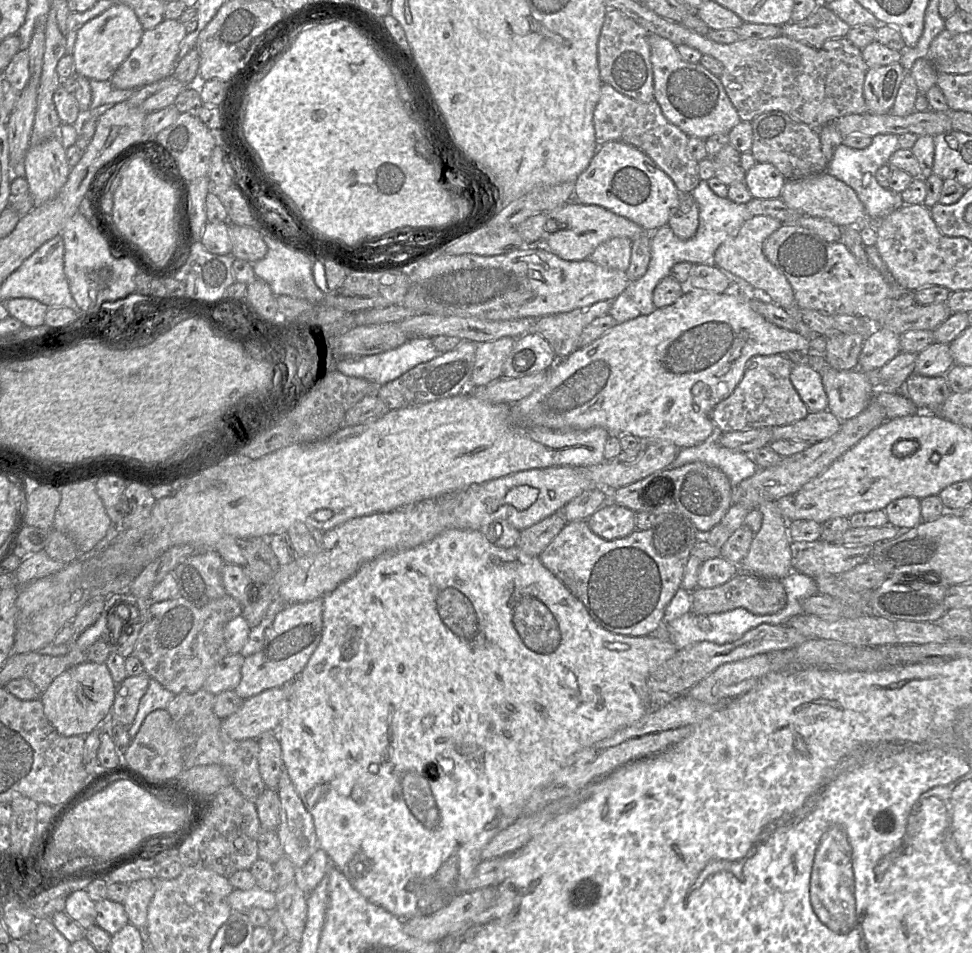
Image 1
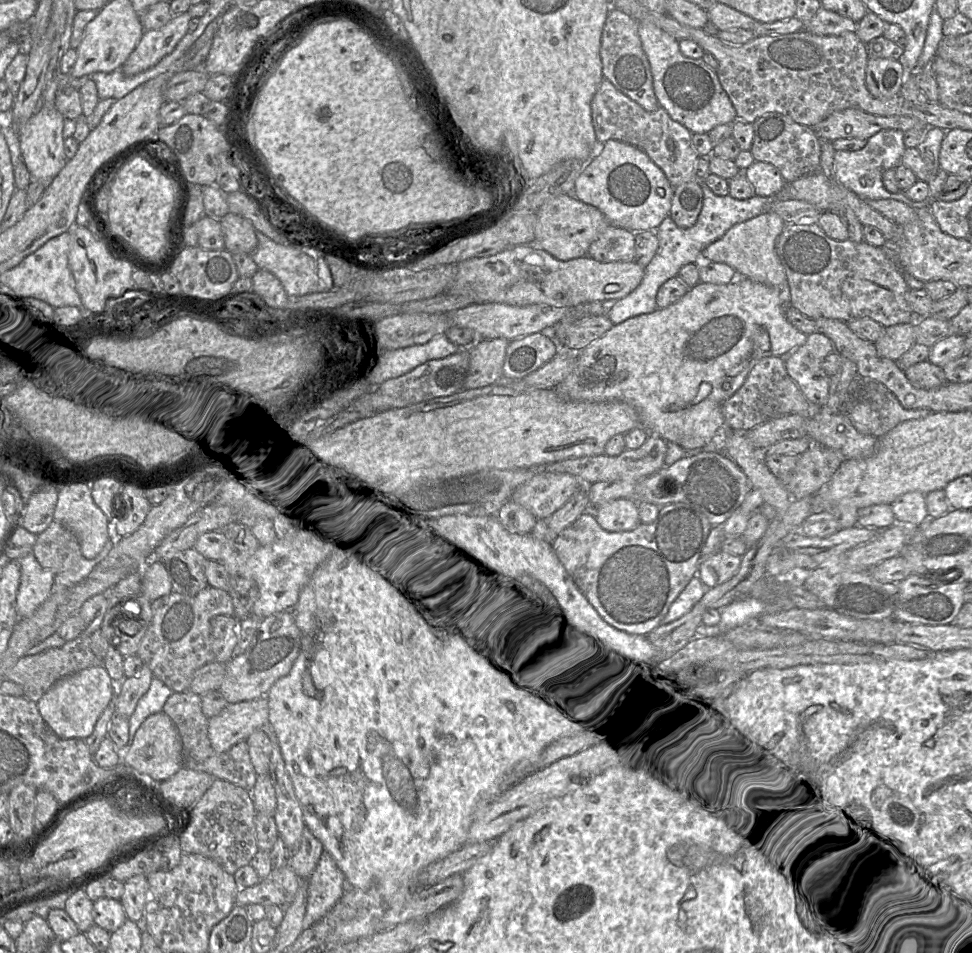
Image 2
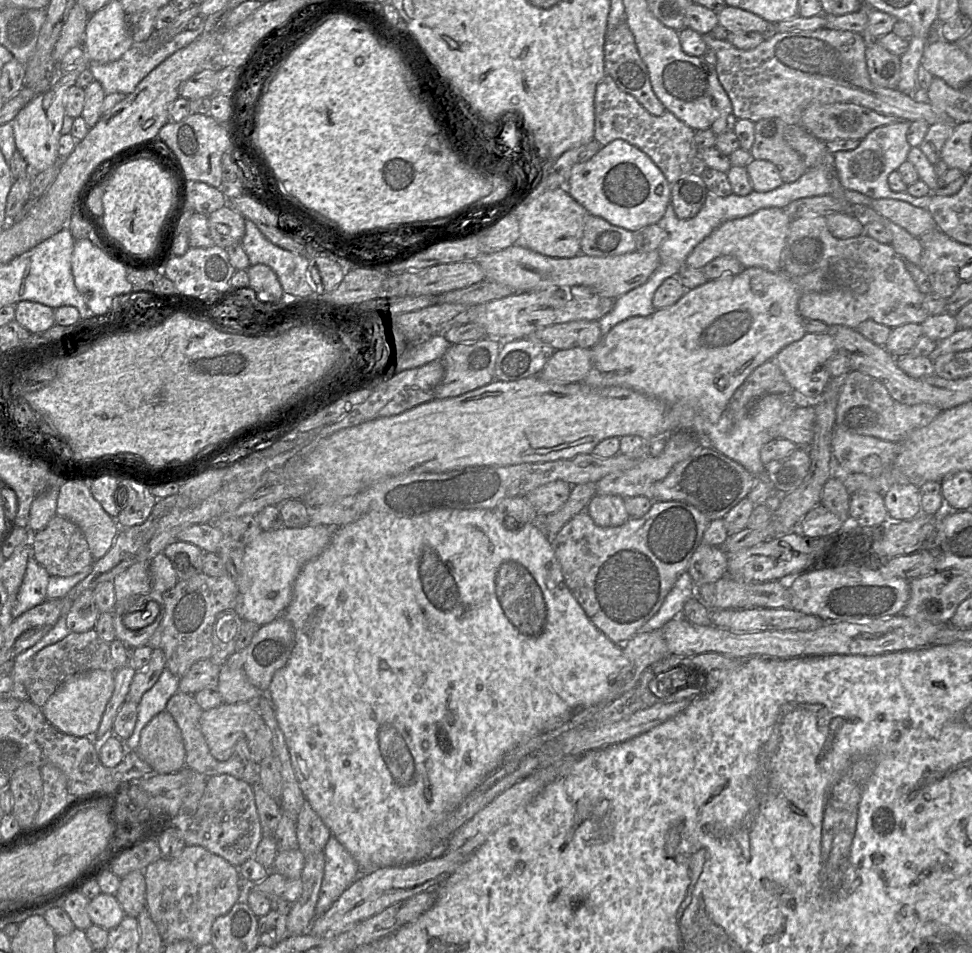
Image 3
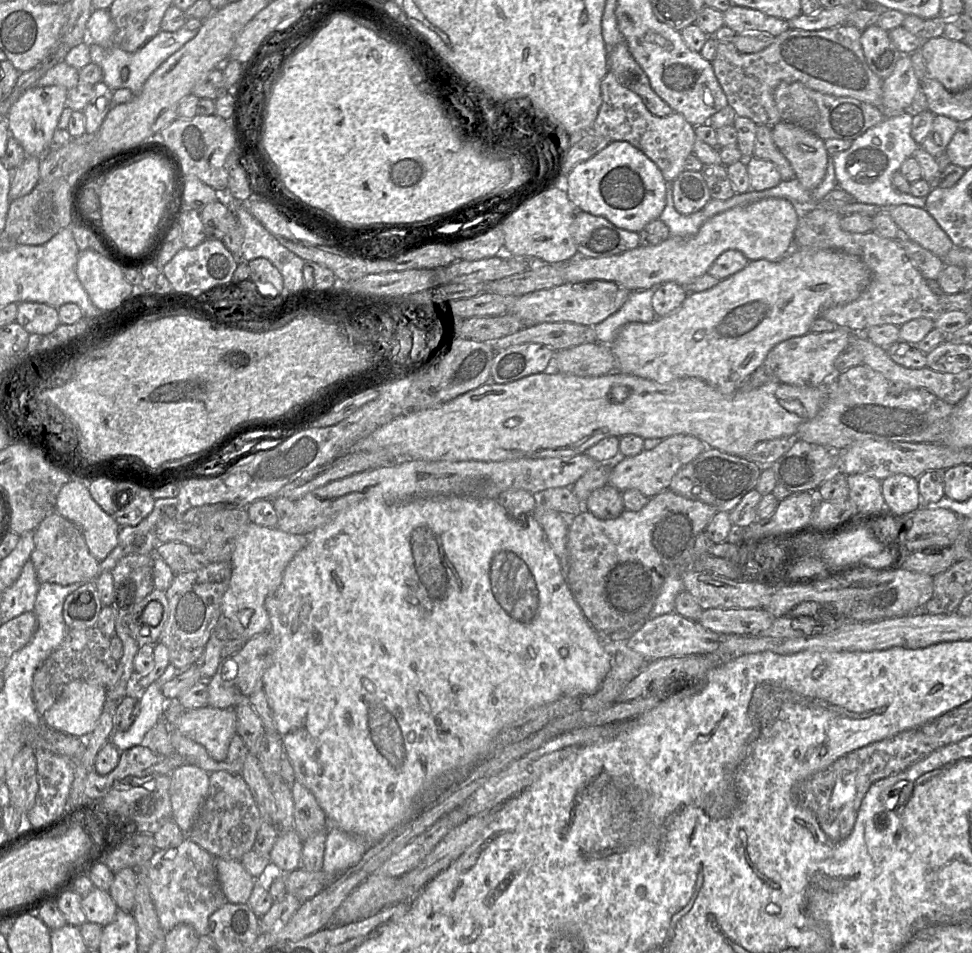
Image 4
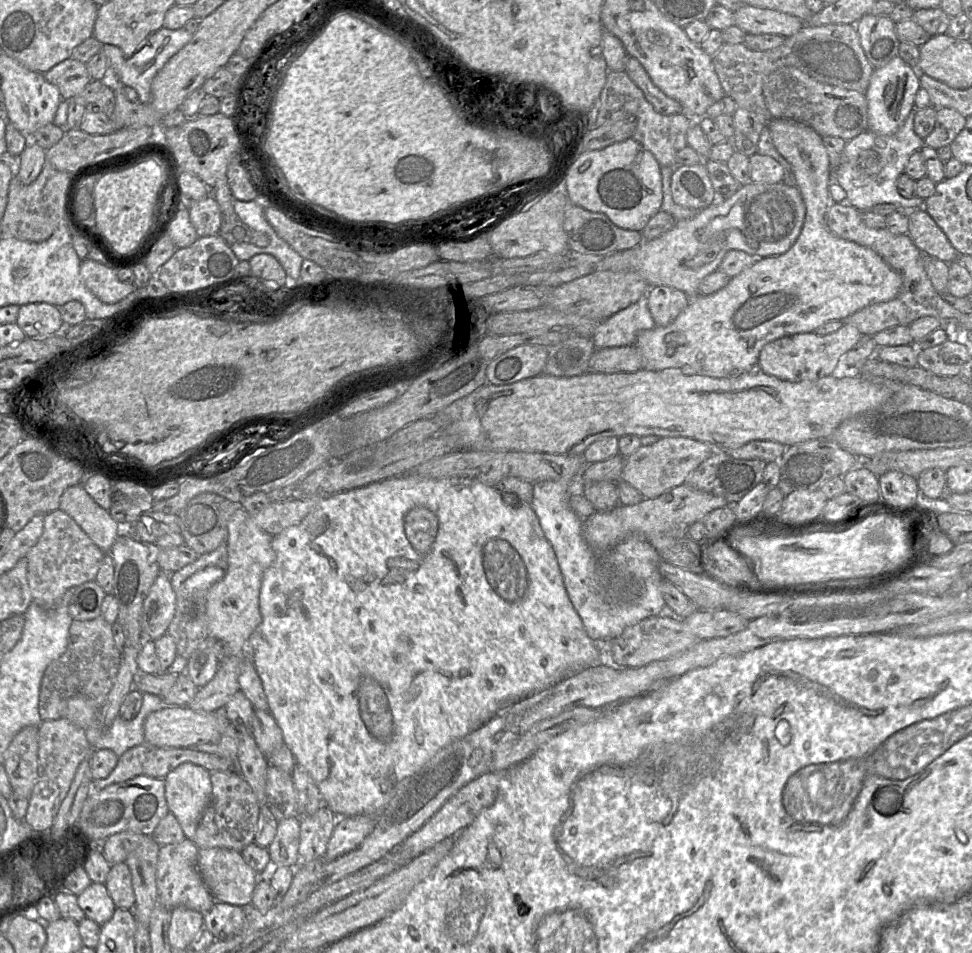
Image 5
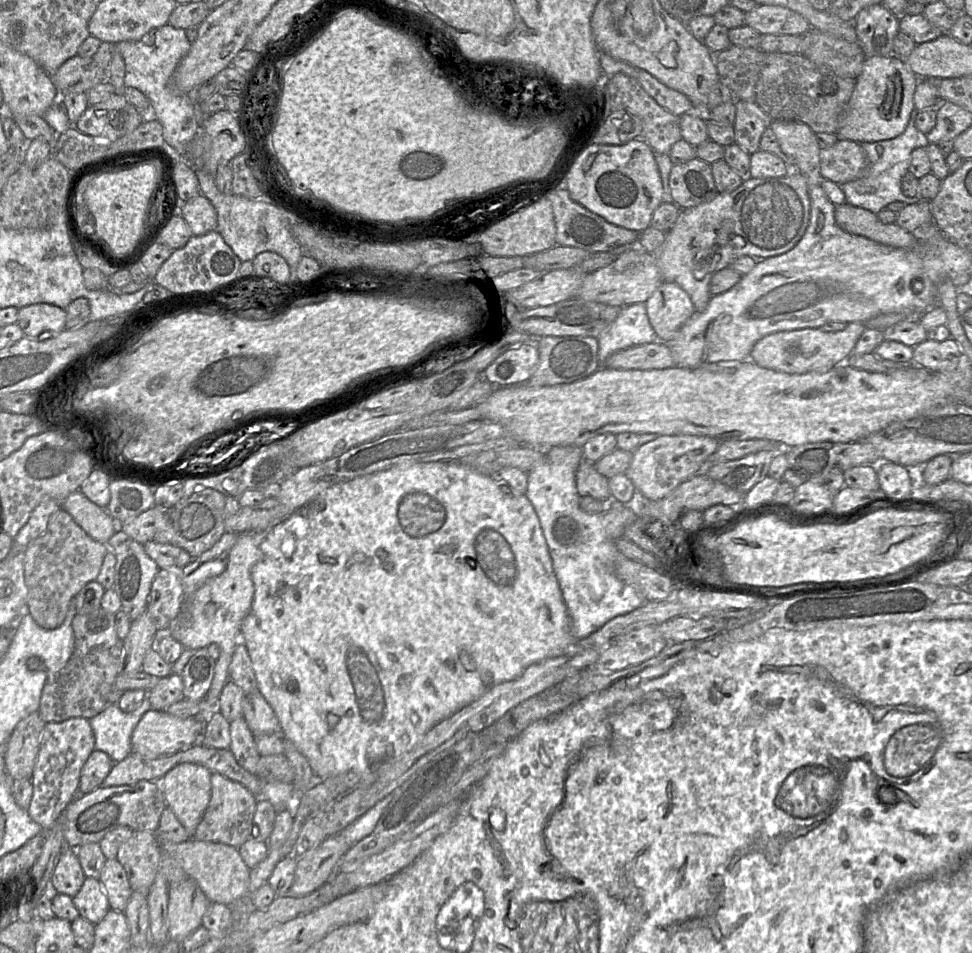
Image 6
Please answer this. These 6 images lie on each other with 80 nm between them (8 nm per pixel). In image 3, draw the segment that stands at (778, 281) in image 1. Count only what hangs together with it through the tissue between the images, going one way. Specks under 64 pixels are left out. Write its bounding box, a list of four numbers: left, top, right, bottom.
[684,207,791,272]

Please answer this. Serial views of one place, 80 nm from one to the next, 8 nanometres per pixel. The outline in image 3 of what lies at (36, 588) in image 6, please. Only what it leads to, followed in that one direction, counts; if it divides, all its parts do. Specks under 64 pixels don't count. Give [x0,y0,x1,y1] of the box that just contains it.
[31,515,95,577]

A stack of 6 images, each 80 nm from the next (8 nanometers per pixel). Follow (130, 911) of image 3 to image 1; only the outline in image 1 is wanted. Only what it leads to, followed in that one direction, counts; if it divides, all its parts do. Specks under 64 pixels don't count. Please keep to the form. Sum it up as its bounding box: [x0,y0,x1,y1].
[123,879,155,930]

